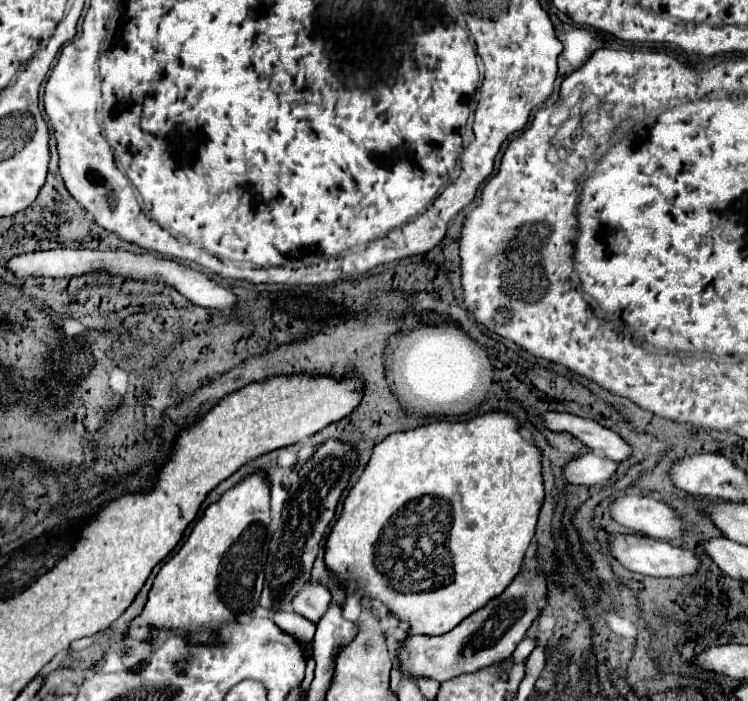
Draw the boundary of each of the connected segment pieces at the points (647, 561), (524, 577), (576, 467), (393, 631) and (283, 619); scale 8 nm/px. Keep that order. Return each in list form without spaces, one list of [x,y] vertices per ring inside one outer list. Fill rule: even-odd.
[[[613,536],[611,538],[611,554],[627,568],[639,574],[657,576],[657,578],[679,578],[679,576],[691,576],[701,568],[701,558],[687,550],[671,546],[669,542],[661,542],[647,536]]]
[[[519,570],[505,592],[489,600],[483,608],[459,622],[451,632],[439,636],[411,636],[399,648],[401,666],[409,668],[413,676],[427,676],[437,682],[451,680],[459,674],[473,674],[493,662],[505,660],[513,654],[517,644],[525,638],[533,620],[541,614],[539,600],[547,598],[547,574],[543,570]]]
[[[593,452],[579,456],[577,460],[569,462],[563,470],[563,476],[569,484],[581,484],[581,486],[603,486],[617,474],[617,464],[609,458],[597,456]]]
[[[383,618],[382,620],[383,630],[385,630],[387,638],[395,638],[398,643],[403,643],[410,636],[405,623],[399,622],[395,618]]]
[[[279,610],[273,614],[273,622],[287,630],[289,634],[295,634],[295,638],[299,636],[301,642],[311,644],[313,634],[315,634],[315,624],[311,624],[311,620],[307,620],[305,616],[293,612],[293,610]]]

